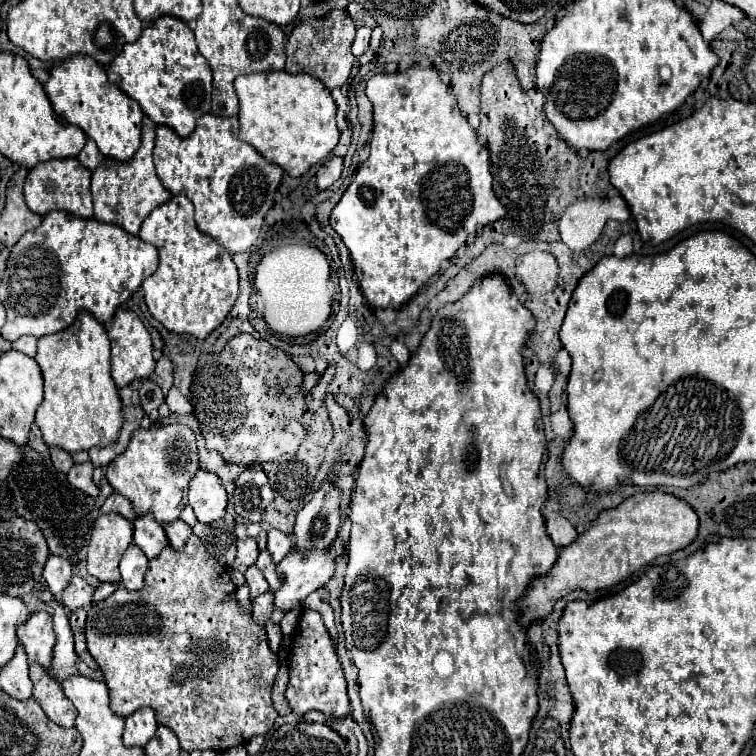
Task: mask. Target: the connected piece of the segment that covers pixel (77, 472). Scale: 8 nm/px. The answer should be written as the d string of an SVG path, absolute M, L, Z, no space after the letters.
M90 460L84 462L84 464L74 464L74 466L70 468L70 472L68 472L68 482L70 482L74 488L82 490L84 494L96 498L100 490L98 490L98 486L92 482L92 470L94 470L94 466L92 466Z

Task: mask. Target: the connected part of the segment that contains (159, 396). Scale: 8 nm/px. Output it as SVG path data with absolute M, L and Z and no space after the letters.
M144 380L142 388L140 388L140 402L146 414L158 410L158 406L164 402L164 394L160 390L160 386L152 380Z

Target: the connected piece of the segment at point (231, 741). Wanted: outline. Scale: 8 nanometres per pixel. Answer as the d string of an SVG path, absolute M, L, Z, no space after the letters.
M192 534L188 538L184 550L172 550L172 546L166 546L156 558L150 560L148 572L146 572L146 582L144 582L142 590L128 592L124 586L120 586L106 600L92 604L92 608L88 610L88 618L86 618L86 640L88 640L88 652L98 662L100 670L104 672L104 682L110 690L110 708L124 718L140 708L152 708L156 712L158 724L168 726L178 736L180 746L186 752L208 750L208 748L224 752L224 750L234 748L234 746L244 746L244 744L248 744L250 738L264 736L274 728L278 712L272 706L272 688L274 688L274 680L278 674L278 656L268 646L264 624L258 624L252 618L252 614L246 612L240 606L240 602L236 600L236 586L230 580L228 568L222 566L212 554L208 554L204 550L204 544L196 534Z

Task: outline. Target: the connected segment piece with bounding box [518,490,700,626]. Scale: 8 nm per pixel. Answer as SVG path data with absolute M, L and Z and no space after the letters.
M658 490L638 492L636 496L624 500L620 506L604 510L588 532L584 532L570 546L560 548L554 568L548 574L536 578L532 586L528 586L528 594L524 594L522 602L518 604L524 626L528 626L532 620L544 618L554 608L558 598L576 588L600 590L614 586L642 566L650 564L654 558L686 548L698 536L698 526L698 514L688 502Z

